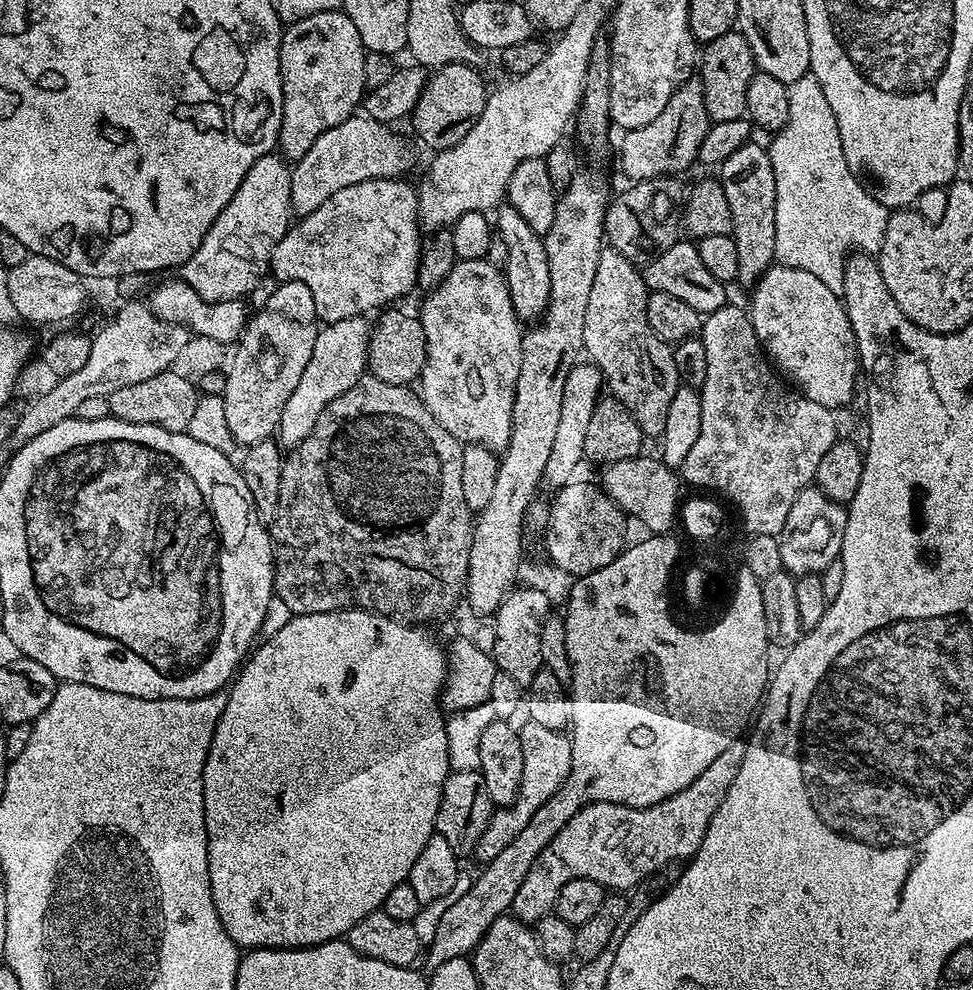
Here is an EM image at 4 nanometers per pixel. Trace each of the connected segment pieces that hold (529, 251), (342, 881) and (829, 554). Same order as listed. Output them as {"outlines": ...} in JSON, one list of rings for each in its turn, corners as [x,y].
{"outlines":[[[[507,202],[501,203],[495,209],[494,228],[499,238],[506,242],[509,251],[509,260],[502,265],[502,271],[508,282],[516,316],[522,322],[539,321],[547,313],[552,297],[550,262],[546,258],[544,238],[531,228],[526,218],[522,218],[522,214],[518,214],[518,210],[512,204]]],[[[353,606],[334,612],[322,614],[306,614],[305,616],[292,616],[288,621],[265,642],[261,643],[245,659],[238,675],[231,681],[227,689],[228,701],[226,710],[222,710],[222,718],[214,730],[214,738],[210,742],[208,757],[204,763],[204,821],[208,835],[208,865],[210,866],[210,894],[214,898],[214,906],[218,910],[218,918],[230,934],[230,938],[241,950],[254,948],[312,948],[315,944],[324,944],[327,940],[338,940],[347,937],[355,924],[362,922],[366,914],[377,911],[383,905],[386,894],[394,890],[394,886],[405,883],[418,856],[422,854],[426,844],[436,832],[436,819],[438,818],[439,804],[442,802],[444,780],[450,773],[448,760],[448,734],[446,712],[441,707],[441,693],[444,691],[446,677],[450,672],[446,662],[445,649],[436,645],[432,636],[427,636],[420,628],[407,628],[400,620],[391,620],[388,616],[379,616],[376,612],[363,612],[360,606]]],[[[819,486],[803,488],[798,498],[794,498],[794,506],[790,506],[790,514],[786,514],[786,526],[778,537],[784,571],[796,578],[823,574],[840,559],[847,525],[845,505],[834,502]]]]}

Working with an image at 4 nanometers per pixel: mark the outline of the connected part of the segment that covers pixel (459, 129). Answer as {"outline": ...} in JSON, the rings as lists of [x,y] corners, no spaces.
{"outline":[[[448,64],[437,67],[427,81],[424,93],[418,98],[416,107],[410,113],[410,120],[416,123],[420,136],[432,147],[443,150],[458,146],[474,130],[488,102],[490,88],[484,85],[477,69],[470,64]]]}

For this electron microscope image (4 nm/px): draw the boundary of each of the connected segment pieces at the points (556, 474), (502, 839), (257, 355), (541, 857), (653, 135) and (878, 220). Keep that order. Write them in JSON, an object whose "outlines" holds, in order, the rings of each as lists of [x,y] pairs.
{"outlines":[[[[580,362],[572,368],[569,378],[566,378],[565,393],[562,396],[561,420],[558,422],[557,437],[554,438],[554,448],[550,452],[550,460],[544,471],[543,487],[557,492],[572,483],[577,477],[580,462],[585,461],[585,446],[587,431],[594,416],[604,390],[602,373],[592,362]]],[[[531,719],[524,725],[519,725],[518,731],[522,742],[522,754],[524,755],[523,784],[520,787],[520,793],[516,795],[515,804],[497,807],[492,813],[489,825],[484,835],[481,836],[474,853],[475,859],[480,859],[480,862],[490,861],[498,854],[502,854],[502,850],[506,850],[506,846],[510,846],[510,842],[514,842],[514,838],[518,838],[518,834],[530,822],[530,818],[534,818],[534,812],[564,786],[572,772],[572,741],[564,732],[555,732],[548,729],[547,726],[538,726],[538,722]]],[[[287,280],[279,283],[273,297],[266,306],[257,309],[244,327],[237,341],[236,357],[233,367],[225,373],[222,397],[228,428],[235,441],[242,446],[251,446],[259,441],[269,439],[280,425],[280,418],[286,401],[293,394],[306,370],[313,353],[314,342],[320,329],[320,319],[317,307],[314,306],[314,296],[304,282]]],[[[732,743],[726,750],[722,750],[722,754],[718,754],[716,761],[693,784],[686,786],[686,790],[649,808],[631,808],[610,802],[587,804],[578,814],[574,814],[574,818],[570,818],[568,825],[549,842],[546,850],[538,854],[538,862],[534,862],[530,874],[526,876],[526,882],[514,898],[511,915],[529,926],[535,925],[537,920],[541,920],[555,909],[558,894],[562,894],[562,886],[566,886],[566,882],[574,882],[574,878],[593,880],[605,890],[633,890],[649,876],[663,871],[669,864],[691,860],[702,846],[702,838],[706,838],[706,830],[718,806],[722,806],[730,786],[734,786],[734,780],[742,770],[744,752],[743,743]]],[[[693,78],[684,83],[672,100],[666,104],[666,110],[650,122],[650,126],[631,129],[624,140],[622,160],[624,172],[633,176],[633,181],[657,180],[660,176],[675,177],[675,172],[684,172],[693,163],[697,163],[702,138],[706,138],[710,119],[704,97],[704,86],[699,79]]],[[[810,74],[803,76],[798,78],[798,82],[788,85],[788,93],[790,118],[783,130],[771,137],[772,144],[767,145],[778,190],[774,238],[776,258],[781,265],[814,274],[823,285],[840,294],[844,290],[845,265],[852,252],[851,248],[858,248],[854,250],[864,254],[879,253],[886,238],[890,212],[882,201],[872,197],[860,177],[850,170],[834,110],[830,110],[830,102],[826,102],[826,94],[822,94],[819,82]]]]}

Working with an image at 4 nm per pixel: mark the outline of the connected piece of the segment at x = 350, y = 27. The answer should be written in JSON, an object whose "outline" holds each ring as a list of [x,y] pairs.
{"outline":[[[343,10],[310,14],[287,25],[280,37],[280,73],[282,74],[282,126],[279,155],[295,162],[334,126],[357,115],[366,95],[366,49],[362,34]]]}

